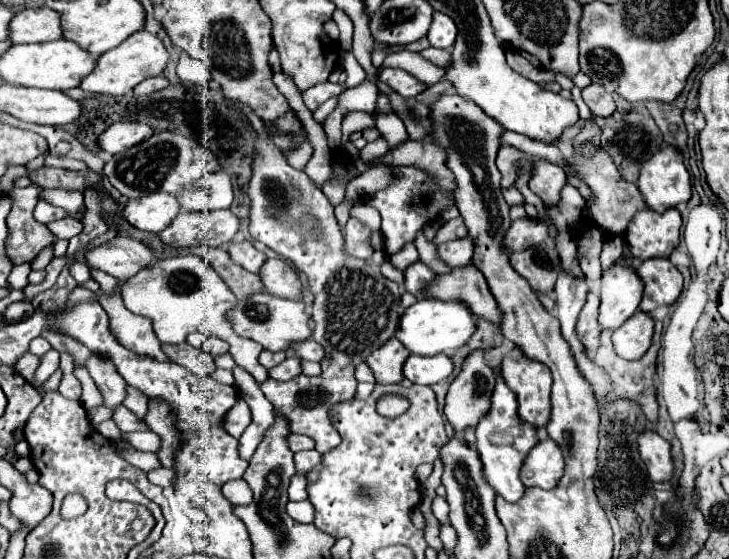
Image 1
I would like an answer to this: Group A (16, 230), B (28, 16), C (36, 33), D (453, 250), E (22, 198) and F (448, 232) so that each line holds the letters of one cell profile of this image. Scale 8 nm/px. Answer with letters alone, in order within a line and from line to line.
A E
B C
D
F

